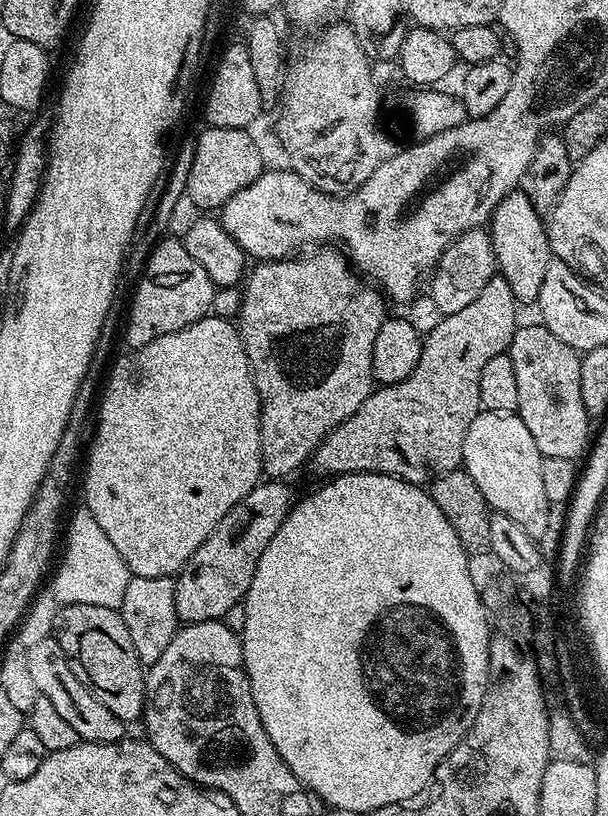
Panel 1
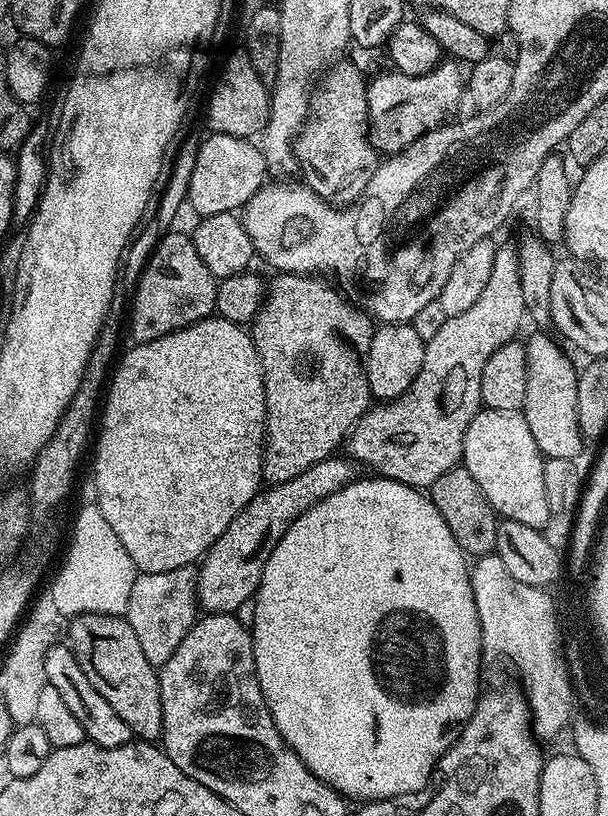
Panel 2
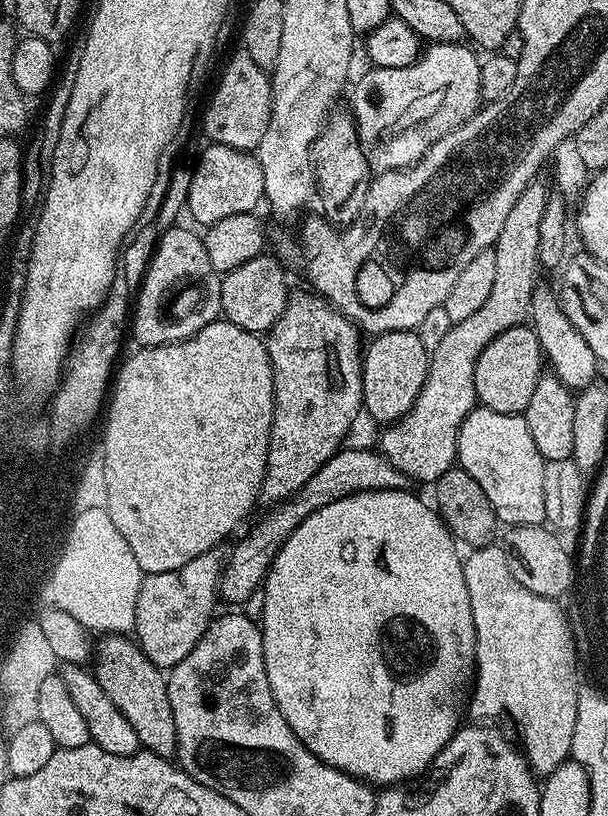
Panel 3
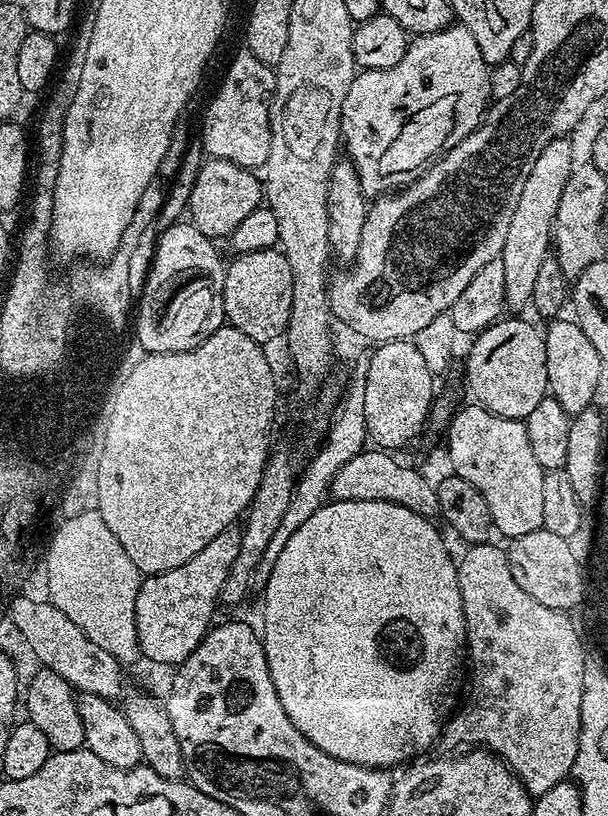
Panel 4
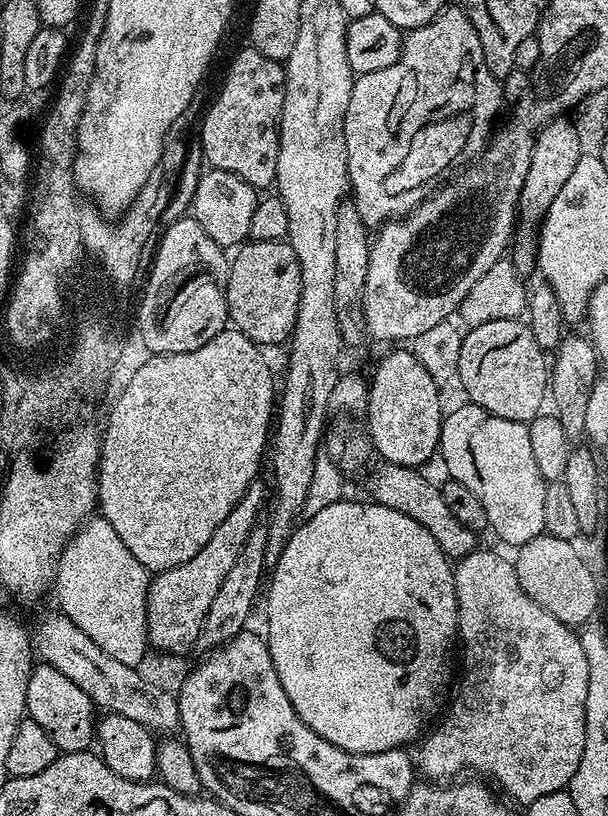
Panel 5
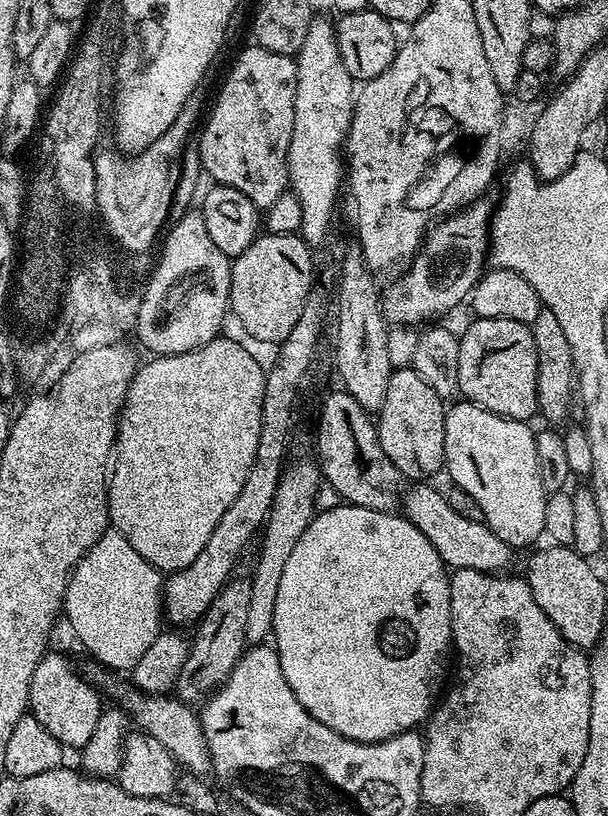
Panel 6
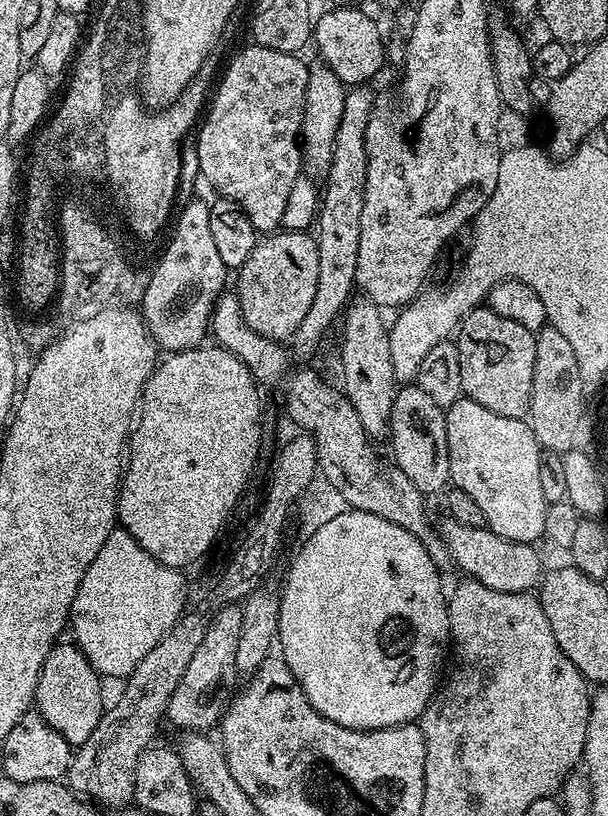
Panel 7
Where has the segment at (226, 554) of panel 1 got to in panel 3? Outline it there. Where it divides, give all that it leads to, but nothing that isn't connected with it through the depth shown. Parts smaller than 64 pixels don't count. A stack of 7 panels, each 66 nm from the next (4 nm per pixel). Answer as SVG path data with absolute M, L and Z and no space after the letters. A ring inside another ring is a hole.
M341 447L336 455L331 456L320 469L306 482L306 486L290 500L284 500L275 508L269 509L266 519L255 530L245 534L232 552L227 553L220 573L218 596L221 601L229 600L229 605L240 606L243 600L257 595L268 574L269 566L280 553L280 547L290 538L290 534L312 512L322 506L330 506L330 502L338 502L342 498L350 498L359 492L374 490L390 490L391 488L407 489L410 481L403 472L389 462L379 451L371 452L368 448Z

